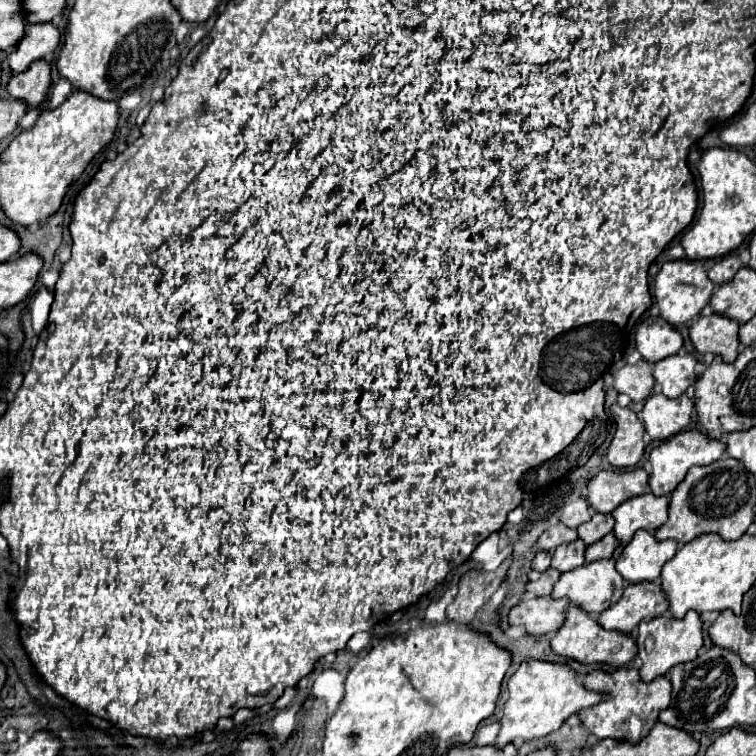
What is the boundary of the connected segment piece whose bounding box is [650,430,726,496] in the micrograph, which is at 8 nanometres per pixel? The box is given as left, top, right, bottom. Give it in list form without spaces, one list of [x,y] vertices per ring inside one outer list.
[[[700,430],[678,432],[676,436],[668,438],[658,448],[654,448],[650,454],[650,464],[652,464],[652,468],[650,468],[650,490],[656,496],[670,496],[676,490],[676,486],[686,478],[686,474],[692,466],[712,464],[722,456],[726,456],[726,444],[722,440],[712,440],[706,434],[702,434]]]

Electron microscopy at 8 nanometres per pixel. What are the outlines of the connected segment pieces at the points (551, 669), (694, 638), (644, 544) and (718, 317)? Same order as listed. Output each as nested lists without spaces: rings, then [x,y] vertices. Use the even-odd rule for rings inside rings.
[[[524,660],[508,682],[510,698],[508,698],[508,702],[504,706],[504,714],[500,718],[502,730],[496,738],[496,746],[504,748],[508,742],[514,742],[516,738],[534,740],[534,738],[548,736],[550,732],[558,730],[568,716],[578,714],[582,708],[590,708],[606,698],[598,692],[590,692],[576,678],[578,678],[576,672],[568,664],[546,662],[546,660],[542,660],[542,662]]]
[[[686,612],[682,620],[674,616],[660,616],[654,620],[646,620],[638,626],[638,656],[642,658],[642,668],[640,668],[640,678],[644,682],[652,682],[656,676],[668,674],[668,670],[674,664],[694,660],[698,656],[698,650],[704,644],[704,634],[702,634],[702,620],[700,614],[696,612]]]
[[[638,530],[634,538],[624,546],[620,558],[616,560],[616,570],[628,582],[656,582],[660,578],[662,566],[674,558],[678,552],[676,540],[656,540],[654,534]]]
[[[722,314],[700,316],[690,326],[690,340],[694,348],[702,354],[712,352],[720,354],[726,362],[734,362],[738,358],[738,330],[740,324]]]

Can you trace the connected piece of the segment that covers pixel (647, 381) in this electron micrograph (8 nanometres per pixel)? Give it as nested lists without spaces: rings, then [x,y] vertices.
[[[640,360],[638,364],[626,364],[614,374],[614,388],[618,392],[624,392],[630,396],[632,402],[642,402],[650,396],[654,386],[652,366],[646,360]]]

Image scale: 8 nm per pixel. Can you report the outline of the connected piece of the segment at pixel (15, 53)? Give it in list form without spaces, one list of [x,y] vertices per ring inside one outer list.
[[[52,22],[28,24],[24,38],[16,44],[16,48],[8,56],[10,68],[14,70],[14,74],[24,72],[34,60],[54,54],[58,44],[60,44],[60,32]]]

